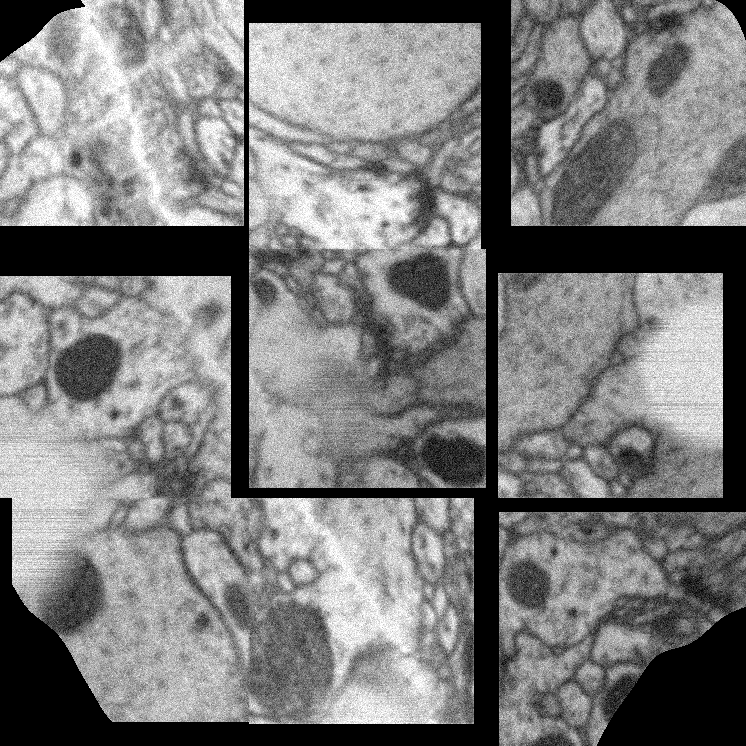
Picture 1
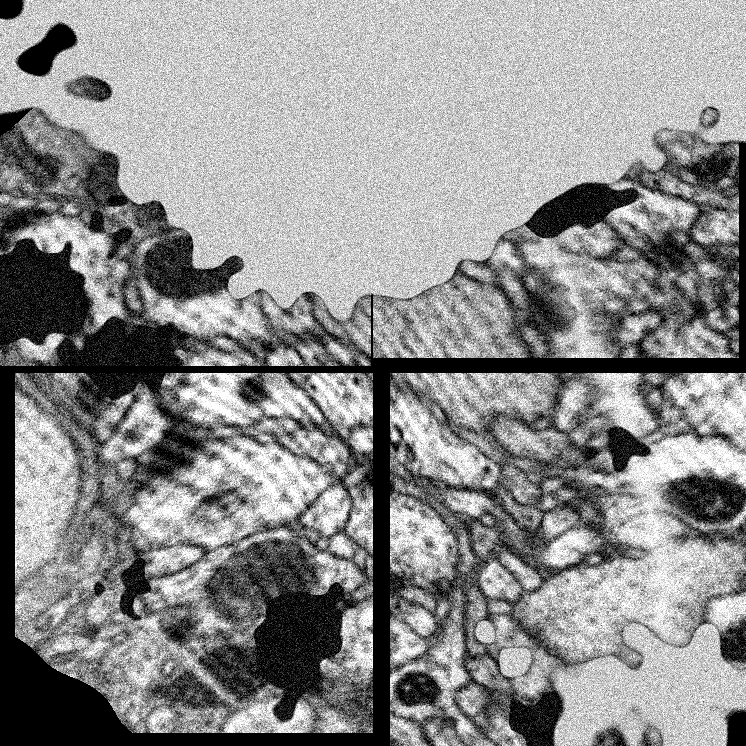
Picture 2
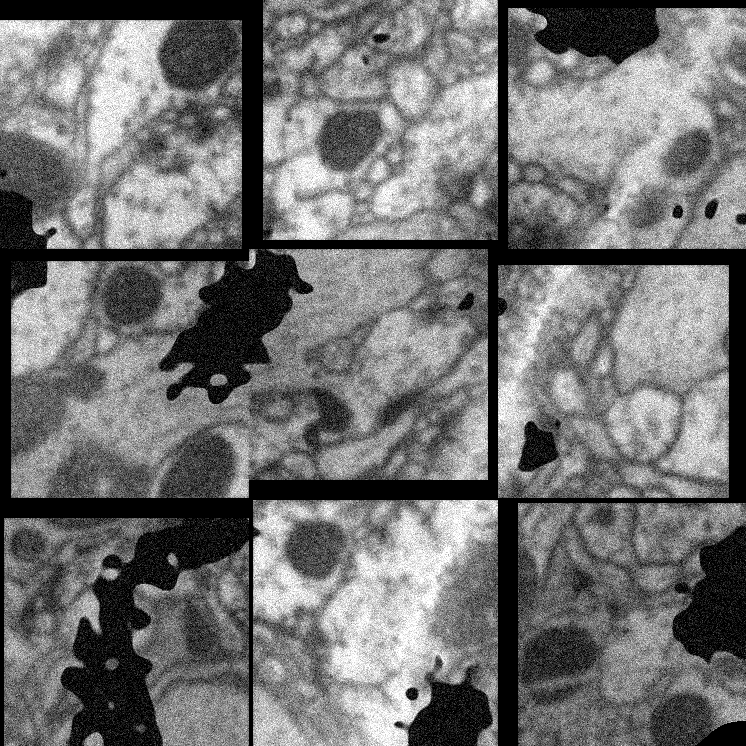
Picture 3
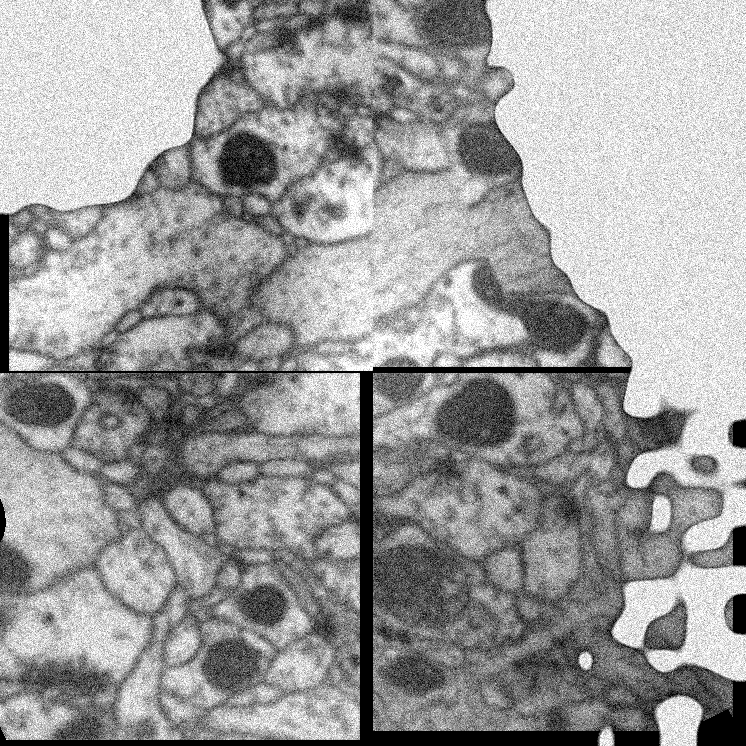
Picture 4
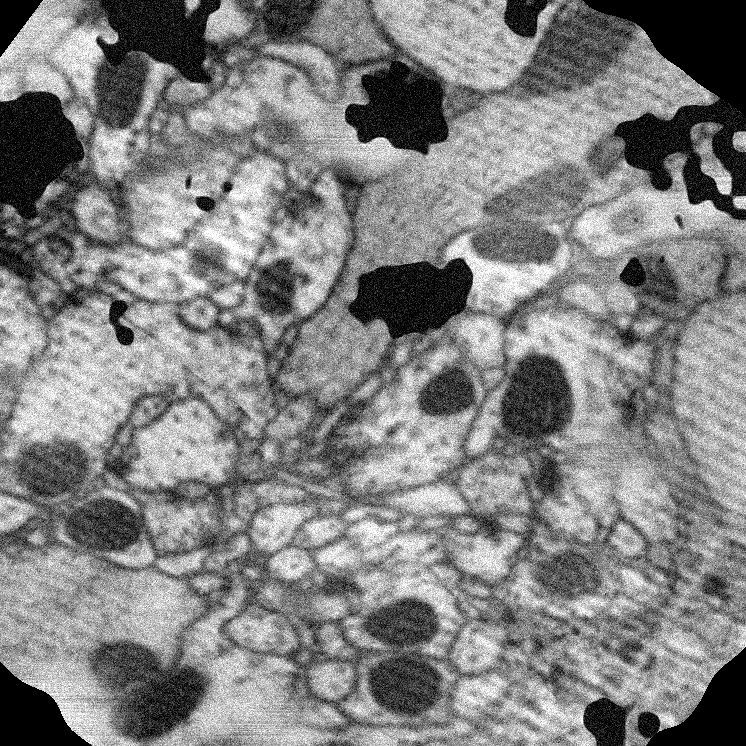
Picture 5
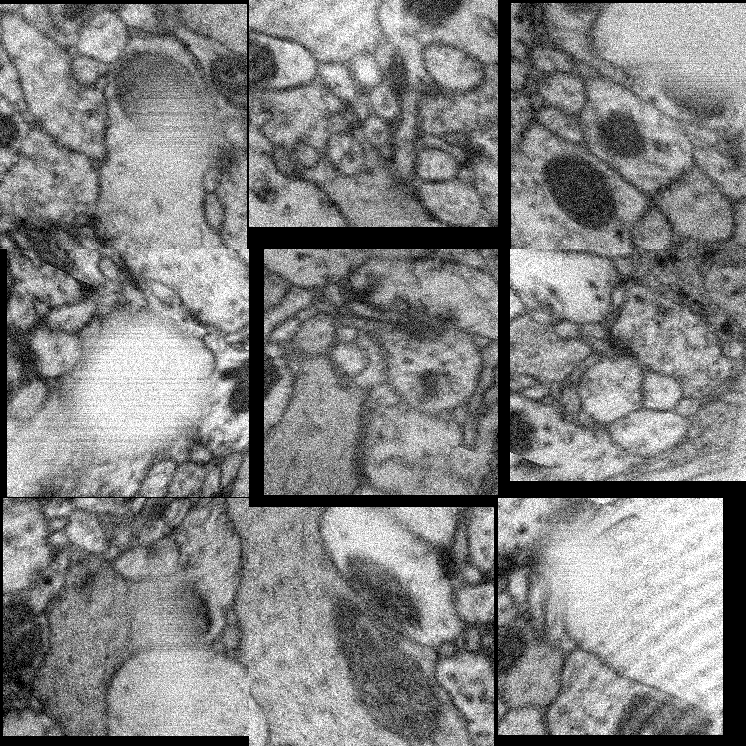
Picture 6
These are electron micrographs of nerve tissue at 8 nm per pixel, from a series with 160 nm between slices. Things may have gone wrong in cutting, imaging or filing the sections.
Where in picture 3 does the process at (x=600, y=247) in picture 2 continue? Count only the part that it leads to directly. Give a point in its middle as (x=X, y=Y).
(x=411, y=87)

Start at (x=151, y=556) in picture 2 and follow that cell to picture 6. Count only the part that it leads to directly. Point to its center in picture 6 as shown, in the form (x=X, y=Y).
(x=660, y=393)

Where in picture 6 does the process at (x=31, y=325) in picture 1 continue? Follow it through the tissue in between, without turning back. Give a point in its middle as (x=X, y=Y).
(x=636, y=142)

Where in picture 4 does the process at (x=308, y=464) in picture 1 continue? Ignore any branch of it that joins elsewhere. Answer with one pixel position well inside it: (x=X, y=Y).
(x=151, y=348)

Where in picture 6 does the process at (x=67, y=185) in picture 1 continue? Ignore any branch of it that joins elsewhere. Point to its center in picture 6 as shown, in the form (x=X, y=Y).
(x=697, y=209)

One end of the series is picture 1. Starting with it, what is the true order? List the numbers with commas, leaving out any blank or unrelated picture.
1, 6, 5, 4, 3, 2

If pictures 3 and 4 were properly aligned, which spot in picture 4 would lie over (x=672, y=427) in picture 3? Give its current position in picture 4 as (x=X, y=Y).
(x=124, y=606)

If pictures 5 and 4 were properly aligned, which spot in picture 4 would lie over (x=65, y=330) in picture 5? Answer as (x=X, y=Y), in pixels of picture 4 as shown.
(x=126, y=216)

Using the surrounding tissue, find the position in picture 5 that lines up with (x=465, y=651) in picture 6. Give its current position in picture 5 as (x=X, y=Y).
(x=575, y=246)

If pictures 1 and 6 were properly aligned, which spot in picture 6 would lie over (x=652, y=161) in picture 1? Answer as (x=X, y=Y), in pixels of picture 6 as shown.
(x=360, y=745)

